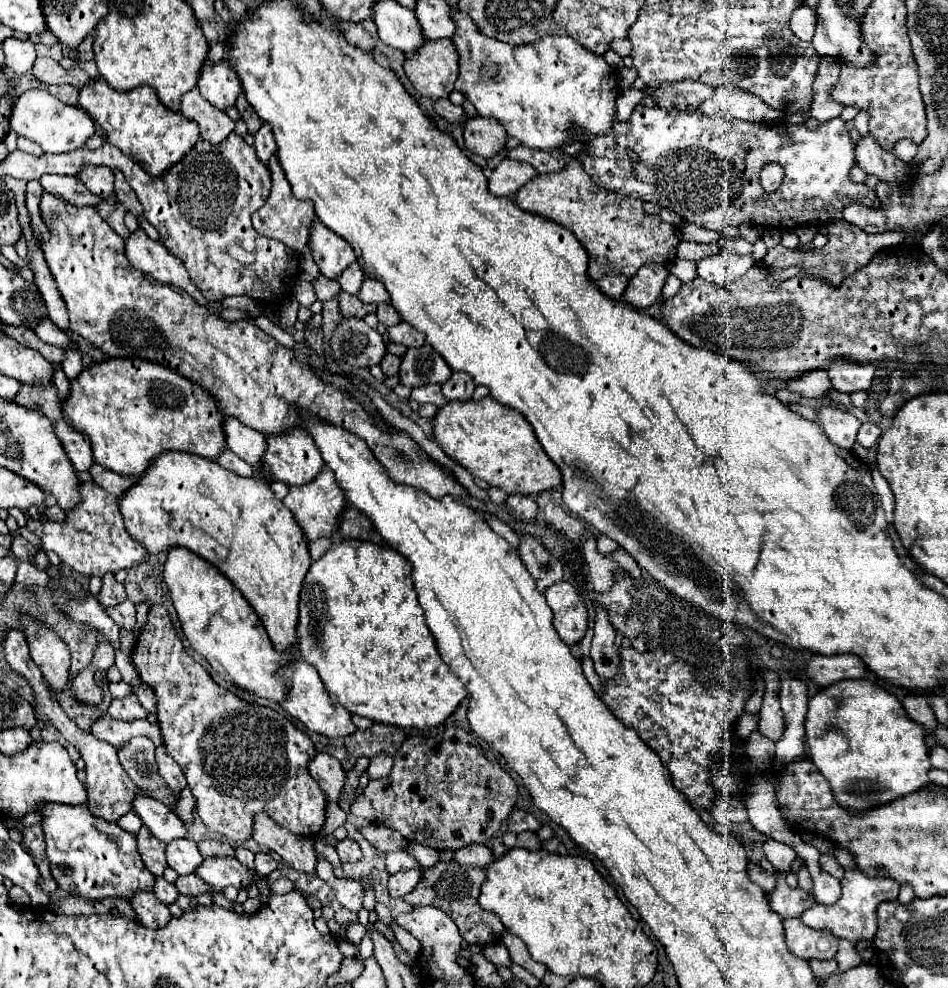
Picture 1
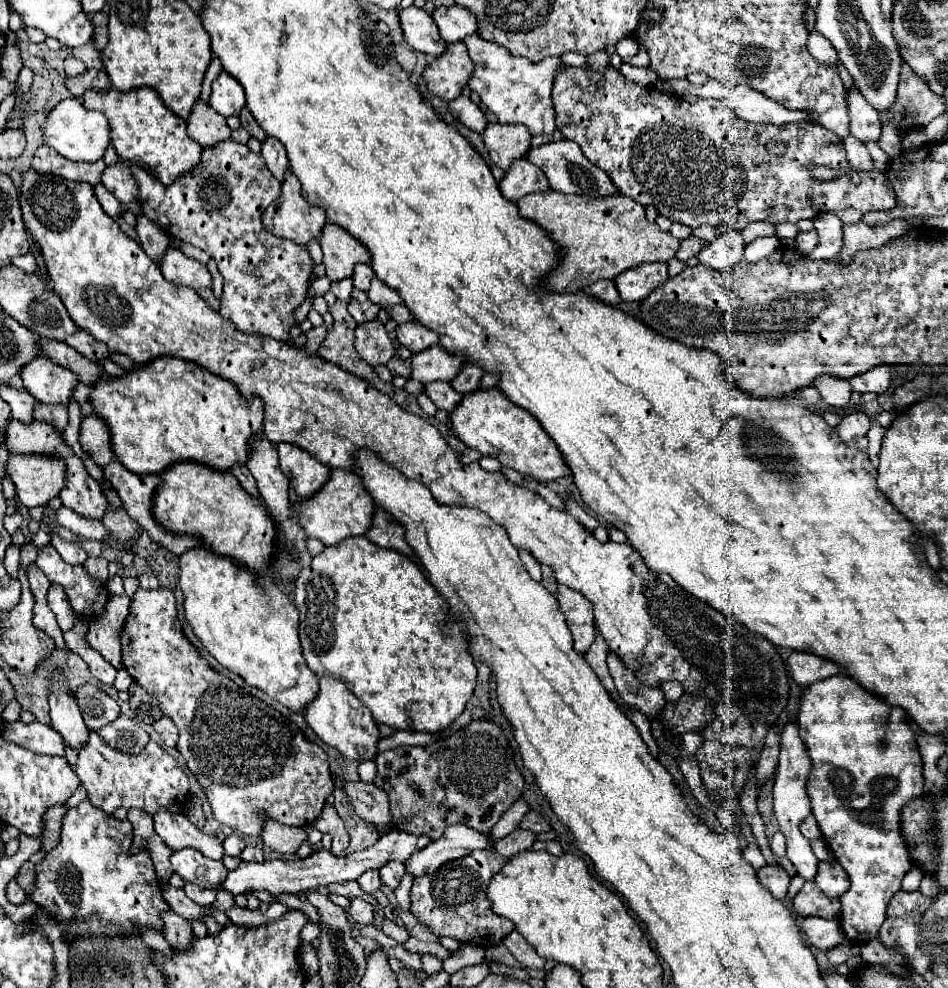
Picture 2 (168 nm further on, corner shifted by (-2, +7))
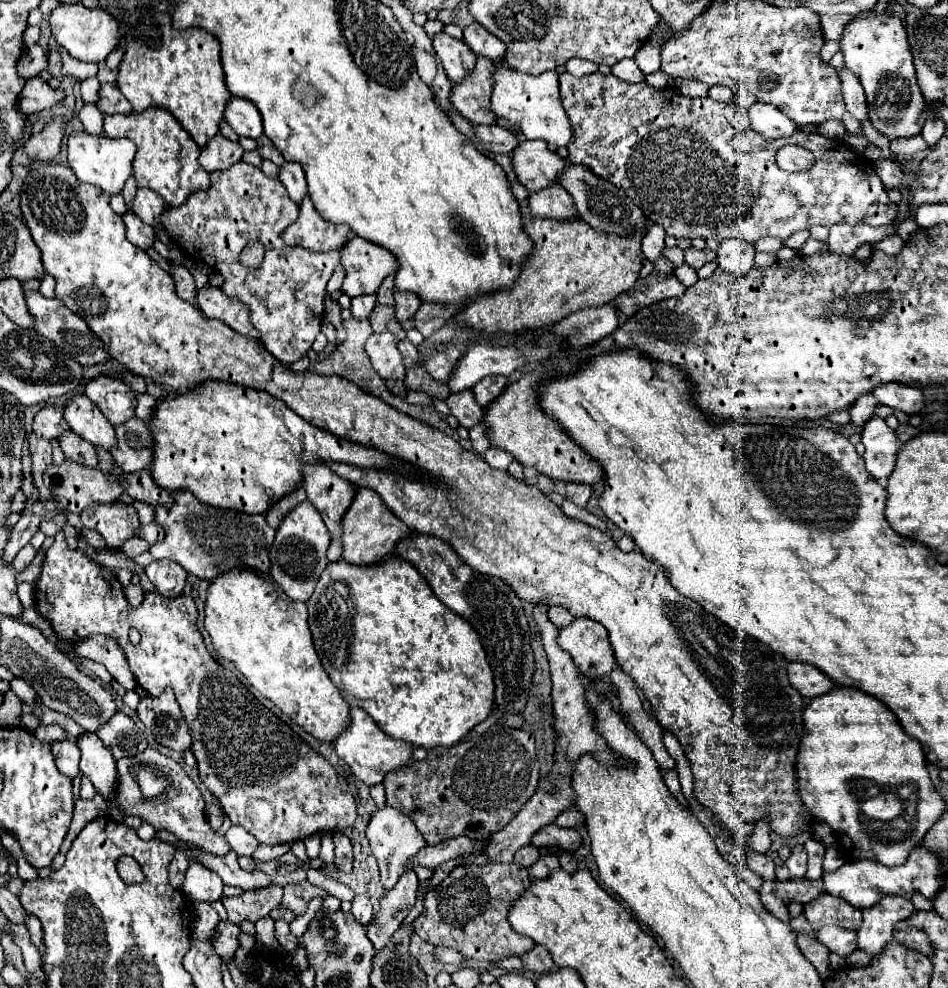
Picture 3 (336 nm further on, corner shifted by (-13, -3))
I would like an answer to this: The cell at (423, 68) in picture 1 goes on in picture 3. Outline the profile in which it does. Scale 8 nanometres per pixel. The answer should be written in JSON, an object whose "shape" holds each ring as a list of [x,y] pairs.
{"shape":[[[477,57],[475,69],[451,89],[451,105],[471,123],[491,125],[495,113],[491,111],[489,97],[493,87],[493,63],[487,57]]]}

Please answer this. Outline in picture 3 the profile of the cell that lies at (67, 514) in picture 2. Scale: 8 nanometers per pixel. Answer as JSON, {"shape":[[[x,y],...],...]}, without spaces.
{"shape":[[[131,537],[131,541],[125,541],[125,543],[121,545],[121,551],[123,551],[127,557],[131,557],[131,559],[133,559],[135,555],[147,551],[147,549],[149,549],[149,543],[143,541],[143,539],[135,539],[135,537]]]}

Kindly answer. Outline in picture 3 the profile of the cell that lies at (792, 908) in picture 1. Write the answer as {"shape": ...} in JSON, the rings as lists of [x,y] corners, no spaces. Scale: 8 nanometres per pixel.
{"shape":[[[821,893],[817,899],[807,903],[803,913],[813,929],[819,929],[825,925],[859,929],[859,925],[861,925],[861,911],[851,907],[847,901],[833,897],[829,893]]]}

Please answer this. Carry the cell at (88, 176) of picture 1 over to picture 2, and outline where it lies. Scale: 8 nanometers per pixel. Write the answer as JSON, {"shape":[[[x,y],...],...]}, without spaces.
{"shape":[[[126,163],[106,167],[102,183],[120,203],[132,203],[138,197],[138,183]]]}

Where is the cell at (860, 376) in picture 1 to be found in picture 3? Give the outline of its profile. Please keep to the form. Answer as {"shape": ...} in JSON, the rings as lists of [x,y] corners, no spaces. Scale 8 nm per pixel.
{"shape":[[[887,383],[887,385],[879,385],[879,389],[871,391],[873,397],[897,411],[903,413],[917,413],[921,415],[921,409],[925,405],[925,397],[917,387],[911,385],[899,385],[899,383]]]}

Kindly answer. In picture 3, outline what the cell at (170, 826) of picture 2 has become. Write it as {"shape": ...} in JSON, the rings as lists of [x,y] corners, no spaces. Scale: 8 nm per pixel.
{"shape":[[[193,845],[193,849],[195,849],[195,853],[199,853],[199,861],[207,869],[215,871],[225,881],[225,885],[235,885],[235,887],[241,887],[245,891],[245,889],[265,887],[265,885],[271,883],[271,879],[261,871],[253,871],[253,873],[243,871],[237,863],[237,853],[235,851],[231,851],[223,857],[215,857],[215,853],[207,853],[203,849],[197,849],[195,845]]]}

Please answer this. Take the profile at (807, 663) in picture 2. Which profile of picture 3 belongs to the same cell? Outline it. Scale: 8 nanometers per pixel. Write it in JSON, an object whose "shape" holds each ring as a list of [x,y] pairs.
{"shape":[[[789,663],[789,681],[791,685],[807,699],[813,699],[817,695],[829,693],[833,689],[833,681],[819,669],[805,665],[805,663]]]}

